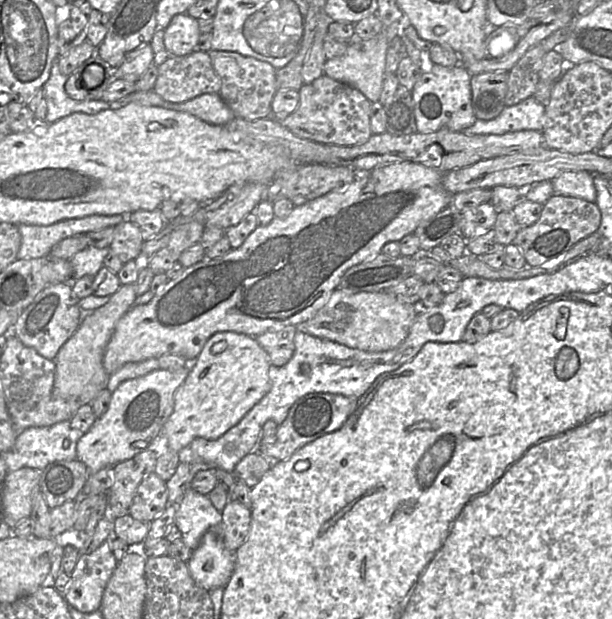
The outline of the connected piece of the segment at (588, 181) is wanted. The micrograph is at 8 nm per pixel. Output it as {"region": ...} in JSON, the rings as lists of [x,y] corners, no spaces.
{"region":[[[565,171],[552,180],[554,194],[596,202],[594,177],[588,171]]]}

